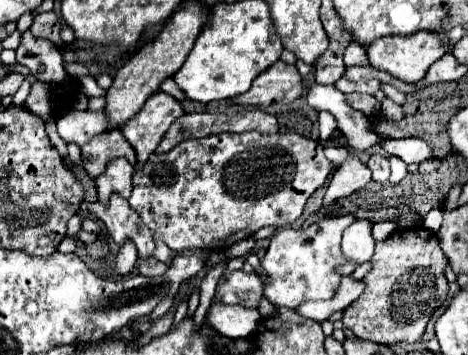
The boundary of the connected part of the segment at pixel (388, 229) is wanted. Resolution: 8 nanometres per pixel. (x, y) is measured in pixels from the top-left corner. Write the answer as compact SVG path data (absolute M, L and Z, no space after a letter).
M378 222L375 223L372 229L372 235L374 240L383 240L389 237L394 230L396 230L397 225L394 222Z

